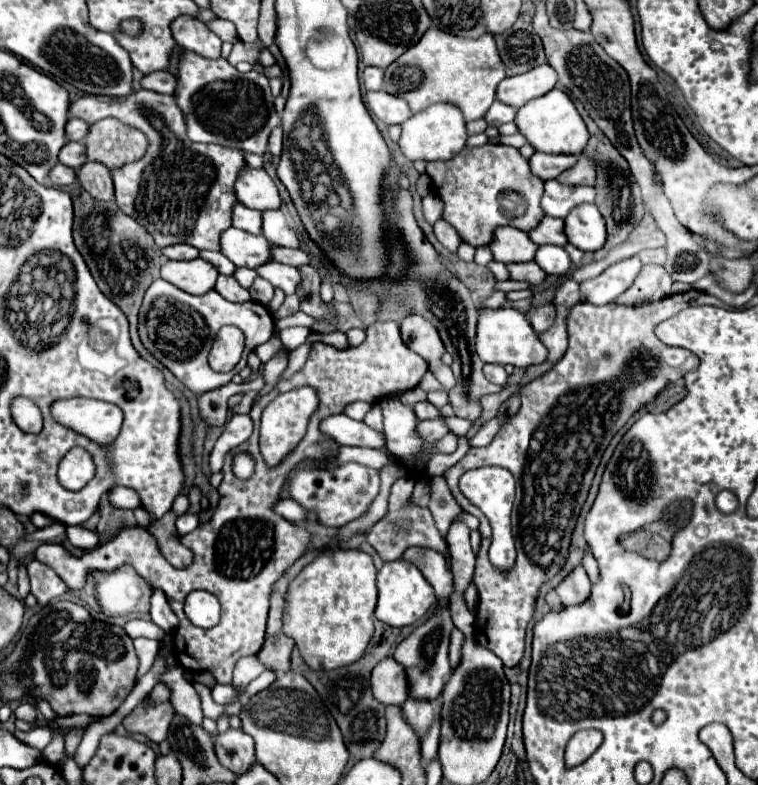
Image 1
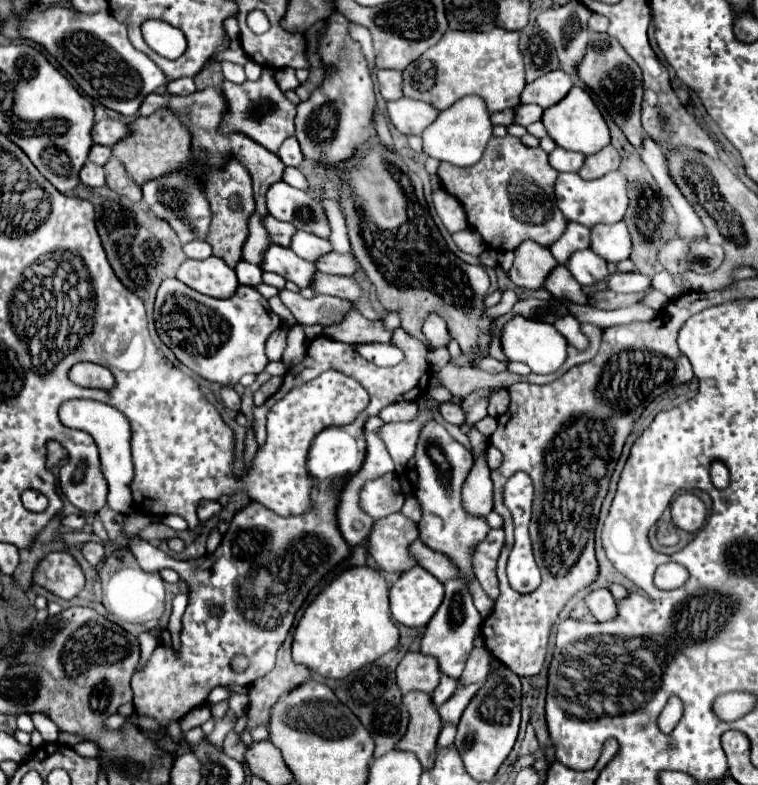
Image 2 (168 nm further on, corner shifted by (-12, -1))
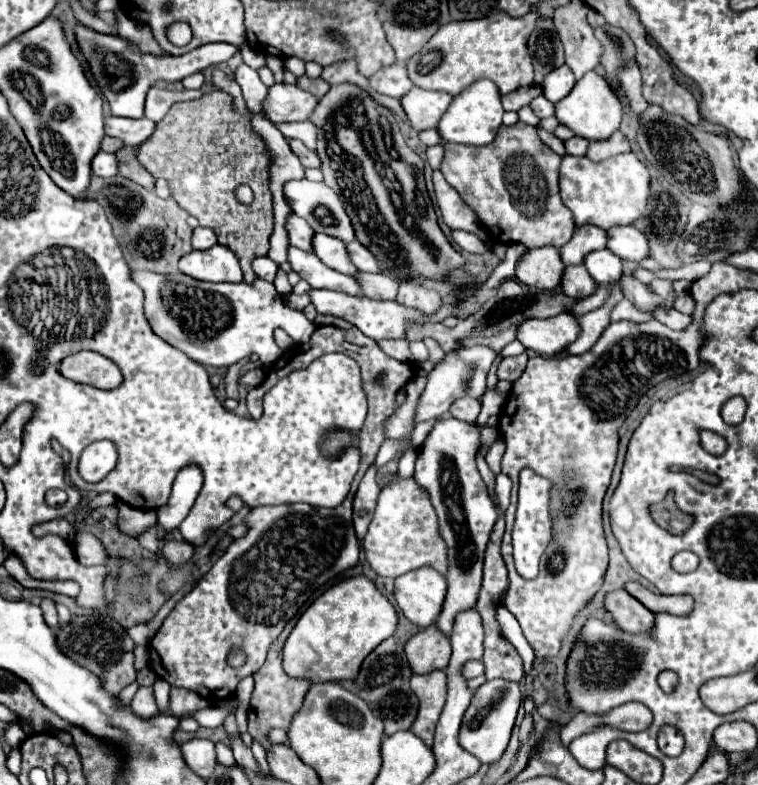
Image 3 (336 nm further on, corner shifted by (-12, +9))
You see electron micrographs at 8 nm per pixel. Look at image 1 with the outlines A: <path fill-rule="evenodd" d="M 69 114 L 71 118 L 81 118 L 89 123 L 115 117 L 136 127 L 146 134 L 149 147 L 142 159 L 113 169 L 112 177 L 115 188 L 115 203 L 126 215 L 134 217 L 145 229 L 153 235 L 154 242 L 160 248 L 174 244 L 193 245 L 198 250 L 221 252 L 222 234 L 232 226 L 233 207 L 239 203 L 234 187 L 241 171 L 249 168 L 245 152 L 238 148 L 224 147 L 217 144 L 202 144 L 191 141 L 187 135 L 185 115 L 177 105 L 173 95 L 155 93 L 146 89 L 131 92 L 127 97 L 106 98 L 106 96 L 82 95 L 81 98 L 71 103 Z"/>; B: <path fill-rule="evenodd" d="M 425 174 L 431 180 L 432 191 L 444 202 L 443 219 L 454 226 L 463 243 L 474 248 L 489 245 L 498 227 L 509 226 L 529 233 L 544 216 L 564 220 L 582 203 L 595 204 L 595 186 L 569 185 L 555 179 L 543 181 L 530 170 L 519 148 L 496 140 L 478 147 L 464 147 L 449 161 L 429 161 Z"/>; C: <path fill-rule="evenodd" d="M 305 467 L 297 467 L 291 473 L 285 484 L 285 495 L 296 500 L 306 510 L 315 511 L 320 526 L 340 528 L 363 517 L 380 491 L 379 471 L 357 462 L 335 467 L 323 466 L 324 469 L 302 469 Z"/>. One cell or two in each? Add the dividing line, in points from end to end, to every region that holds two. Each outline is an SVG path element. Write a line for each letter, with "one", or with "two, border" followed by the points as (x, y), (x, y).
A: one
B: two, border (545, 182), (540, 198), (540, 206), (545, 215)
C: one

